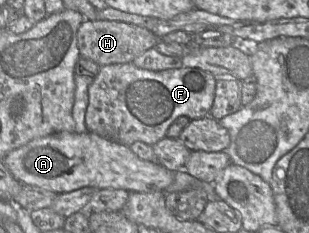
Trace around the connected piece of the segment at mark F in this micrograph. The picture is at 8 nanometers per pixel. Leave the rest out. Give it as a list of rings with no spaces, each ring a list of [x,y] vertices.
[[[132,62],[102,66],[88,88],[86,128],[88,131],[116,143],[130,146],[134,142],[141,141],[153,146],[159,140],[167,137],[169,126],[178,117],[186,116],[192,120],[209,114],[215,97],[216,81],[217,79],[212,73],[194,67],[151,71],[138,68]]]

